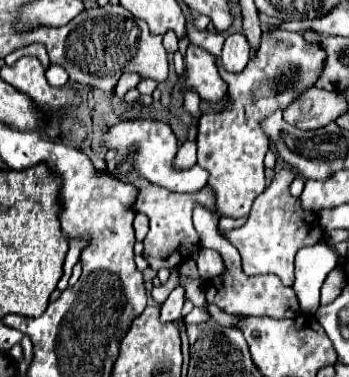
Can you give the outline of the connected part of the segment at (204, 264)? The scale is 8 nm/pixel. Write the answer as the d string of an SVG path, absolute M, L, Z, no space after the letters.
M202 248L197 255L197 268L199 273L203 273L203 277L213 277L213 275L221 275L225 265L221 261L221 255L211 249Z

